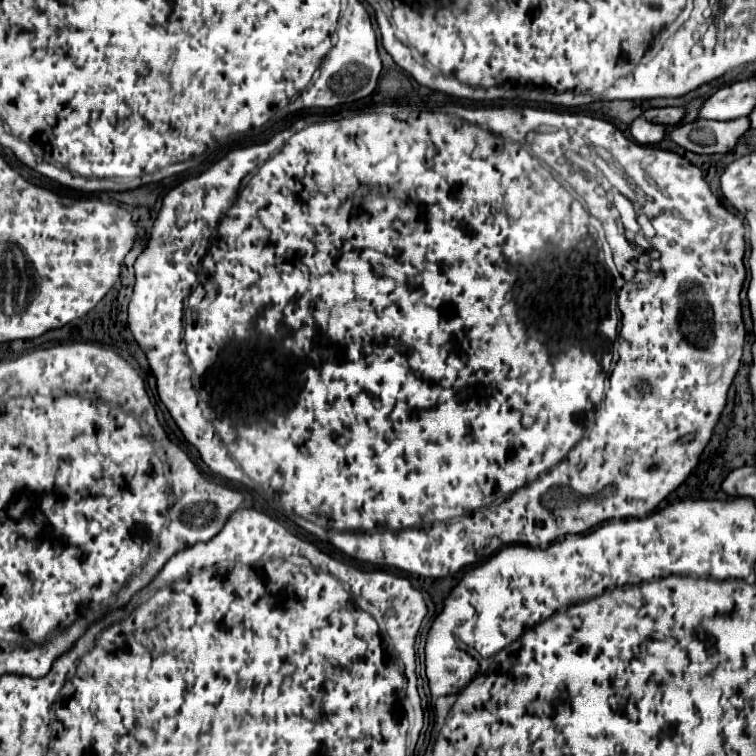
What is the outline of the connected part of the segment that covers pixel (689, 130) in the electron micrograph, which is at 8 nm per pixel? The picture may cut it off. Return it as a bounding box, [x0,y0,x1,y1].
[668,117,748,153]

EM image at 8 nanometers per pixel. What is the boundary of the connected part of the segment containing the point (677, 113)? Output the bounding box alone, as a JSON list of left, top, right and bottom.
[644,107,684,125]

